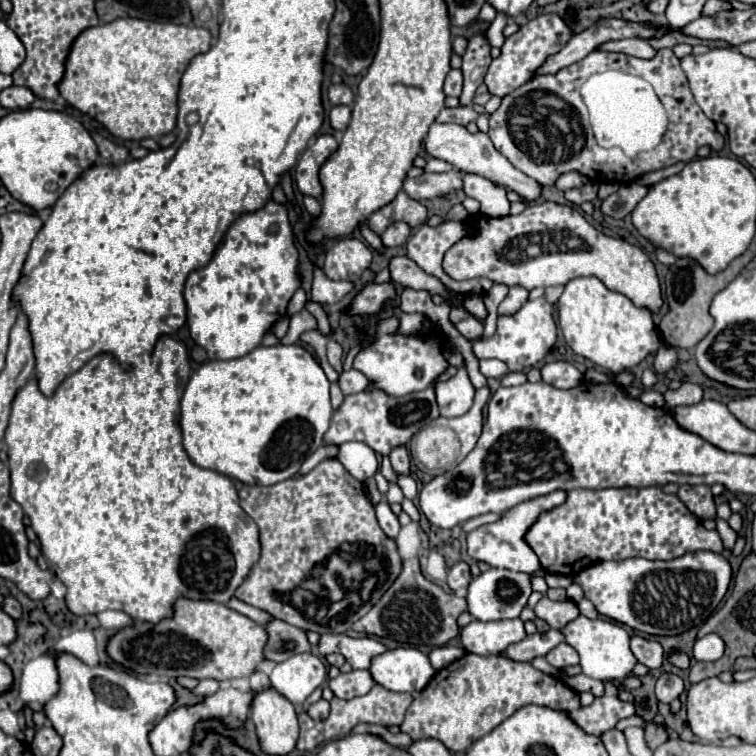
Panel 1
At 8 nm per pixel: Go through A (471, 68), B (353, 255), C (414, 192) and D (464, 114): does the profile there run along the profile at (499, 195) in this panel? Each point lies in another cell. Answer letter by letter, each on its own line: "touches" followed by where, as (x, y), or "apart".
A: apart
B: apart
C: touches (463, 181)
D: apart

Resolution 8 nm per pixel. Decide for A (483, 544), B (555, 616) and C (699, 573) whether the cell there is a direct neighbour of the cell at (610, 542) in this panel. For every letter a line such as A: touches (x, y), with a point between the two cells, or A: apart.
A: touches (533, 523)
B: apart
C: touches (647, 558)

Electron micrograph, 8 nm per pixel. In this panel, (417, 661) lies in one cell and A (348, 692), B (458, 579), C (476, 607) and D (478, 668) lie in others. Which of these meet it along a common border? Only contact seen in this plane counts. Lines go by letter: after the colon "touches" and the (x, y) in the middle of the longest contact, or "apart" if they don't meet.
A: touches (372, 676)
B: apart
C: apart
D: touches (428, 683)

